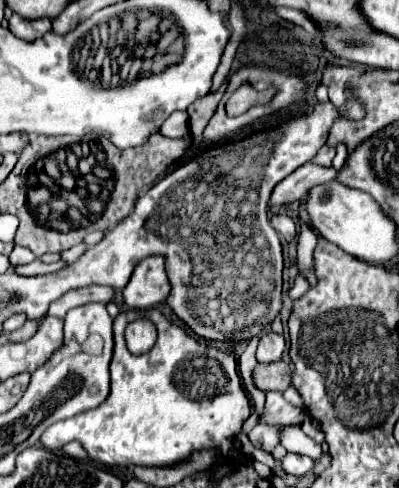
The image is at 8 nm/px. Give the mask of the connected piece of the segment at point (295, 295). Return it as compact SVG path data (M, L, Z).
M298 275L295 279L294 287L289 291L288 295L290 295L292 301L296 301L296 299L300 299L308 289L310 289L309 283L302 275Z

